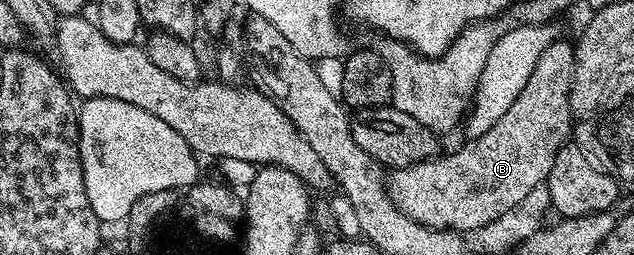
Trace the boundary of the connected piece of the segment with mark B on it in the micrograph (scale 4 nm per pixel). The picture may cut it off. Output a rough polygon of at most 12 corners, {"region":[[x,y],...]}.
{"region":[[554,41],[484,135],[385,178],[408,219],[512,211],[572,137],[574,45]]}

